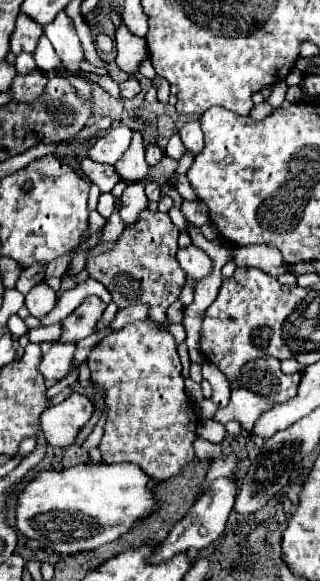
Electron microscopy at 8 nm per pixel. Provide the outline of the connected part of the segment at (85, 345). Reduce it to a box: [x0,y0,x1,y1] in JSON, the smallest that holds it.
[72,328,112,370]

